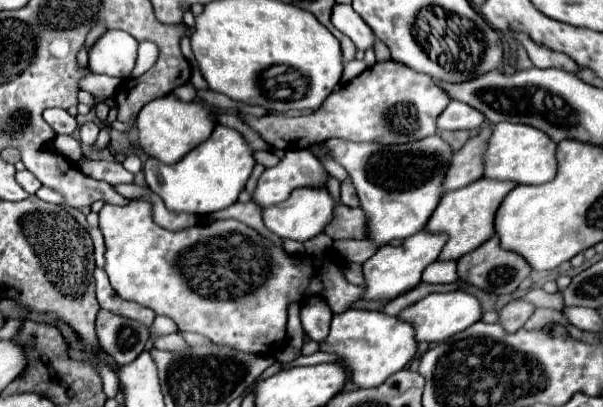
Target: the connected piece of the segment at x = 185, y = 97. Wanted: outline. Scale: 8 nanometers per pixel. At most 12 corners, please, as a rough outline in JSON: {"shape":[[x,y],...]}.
{"shape":[[191,83],[179,86],[173,91],[180,100],[195,99],[196,89]]}

